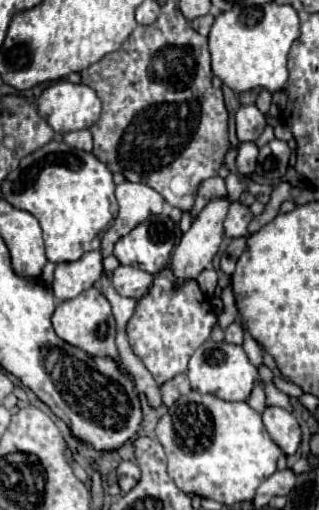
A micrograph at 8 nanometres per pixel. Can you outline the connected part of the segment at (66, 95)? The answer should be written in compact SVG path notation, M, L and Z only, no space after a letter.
M56 81L38 97L38 113L60 135L92 127L100 117L100 99L88 85Z

